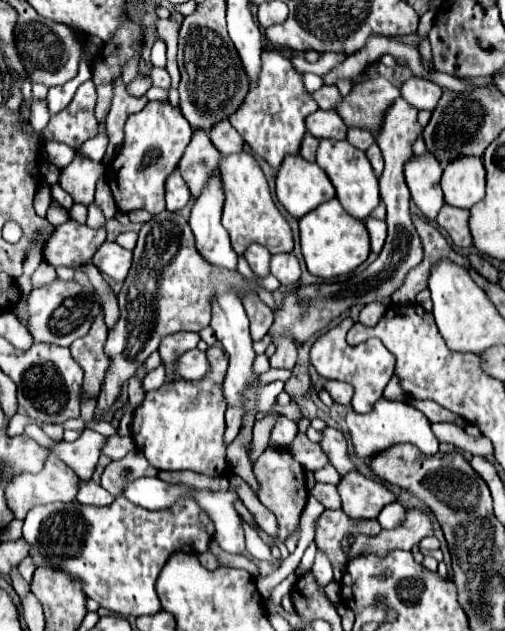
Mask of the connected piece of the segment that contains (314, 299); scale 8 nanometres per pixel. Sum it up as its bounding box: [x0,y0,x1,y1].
[270,97,422,369]

